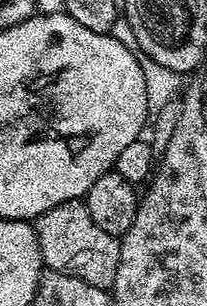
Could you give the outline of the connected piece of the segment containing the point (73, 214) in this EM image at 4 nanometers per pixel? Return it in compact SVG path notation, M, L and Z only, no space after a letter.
M84 199L66 200L59 206L47 210L35 221L37 241L41 251L42 265L50 272L62 272L71 278L79 278L91 286L112 289L115 272L119 270L121 241L107 234L97 225L87 210Z

